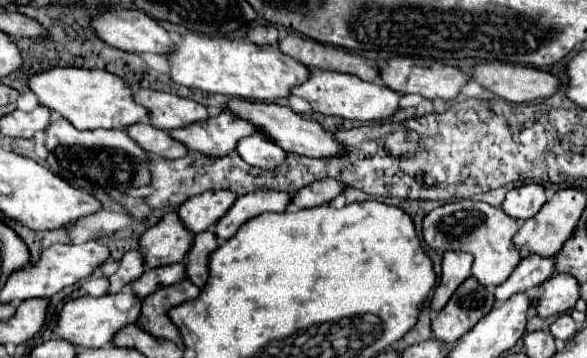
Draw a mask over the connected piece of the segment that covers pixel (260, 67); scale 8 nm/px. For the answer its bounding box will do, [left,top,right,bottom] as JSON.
[167,32,309,102]

